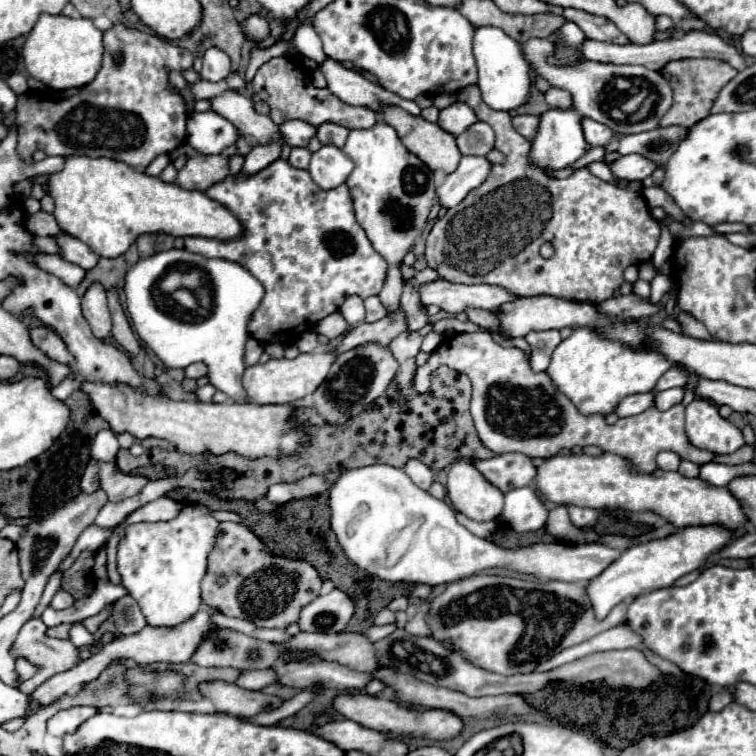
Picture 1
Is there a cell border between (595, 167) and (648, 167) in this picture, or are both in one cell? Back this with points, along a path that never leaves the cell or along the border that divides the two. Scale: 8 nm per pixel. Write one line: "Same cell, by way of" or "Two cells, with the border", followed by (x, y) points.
Two cells, with the border (609, 163), (610, 168), (614, 173), (614, 176), (617, 176), (618, 178), (624, 180), (631, 181)

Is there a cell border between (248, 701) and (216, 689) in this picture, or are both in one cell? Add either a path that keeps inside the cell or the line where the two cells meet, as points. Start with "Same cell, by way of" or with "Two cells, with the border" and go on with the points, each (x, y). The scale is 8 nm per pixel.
Same cell, by way of (232, 691)

